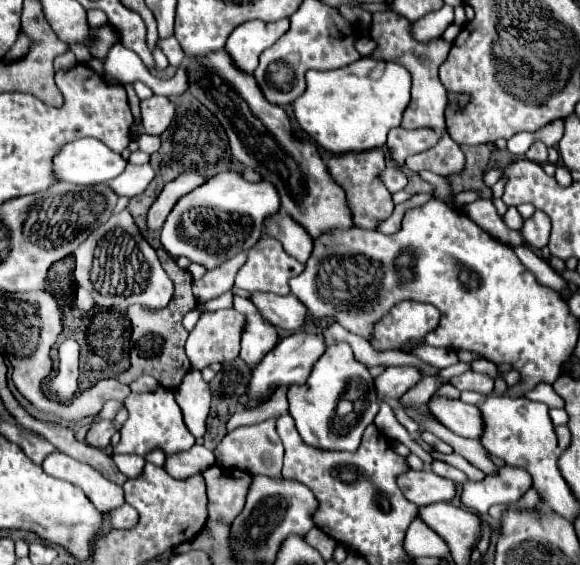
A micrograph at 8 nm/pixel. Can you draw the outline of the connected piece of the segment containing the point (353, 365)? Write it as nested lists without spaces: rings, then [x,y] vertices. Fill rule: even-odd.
[[[347,343],[329,345],[325,353],[317,359],[317,365],[313,365],[309,381],[305,381],[305,385],[297,385],[297,389],[289,389],[287,397],[289,397],[289,415],[293,417],[301,439],[315,449],[325,451],[357,451],[365,427],[373,423],[379,411],[379,399],[373,387],[373,377],[369,375],[367,367],[355,359]],[[351,385],[363,385],[365,395],[355,401],[357,405],[351,413],[341,417],[337,413],[337,405]]]

